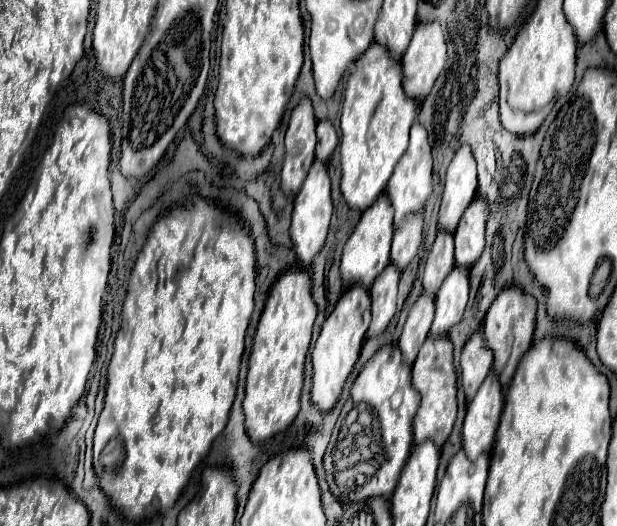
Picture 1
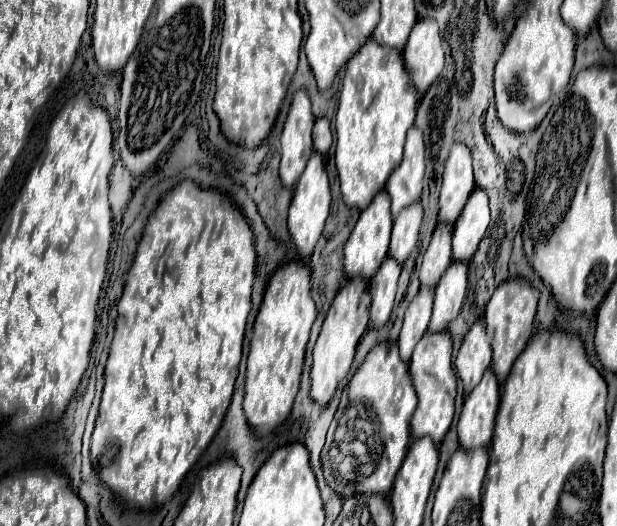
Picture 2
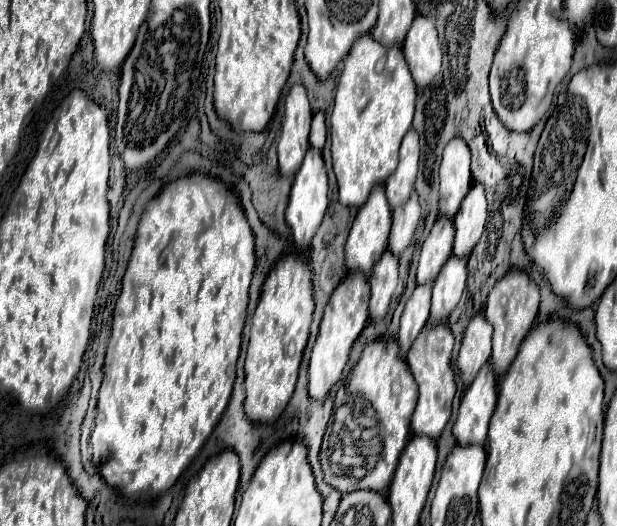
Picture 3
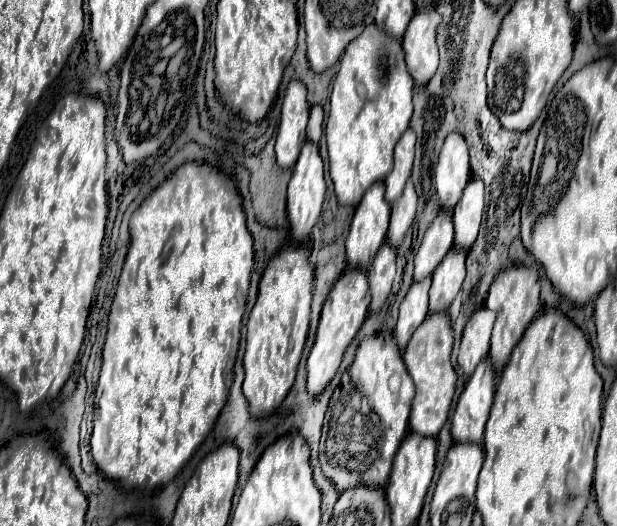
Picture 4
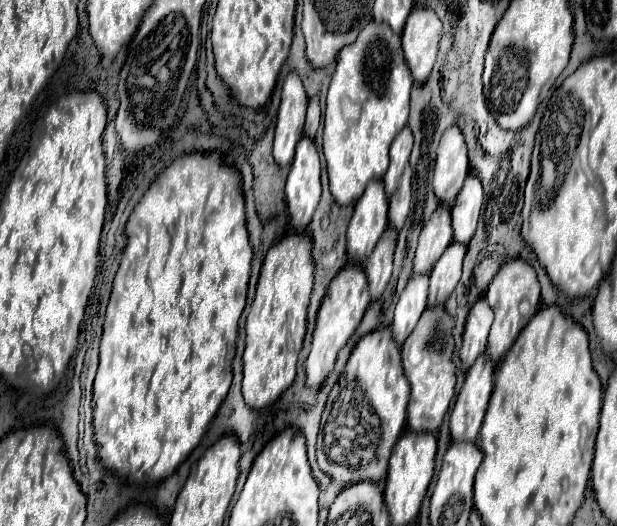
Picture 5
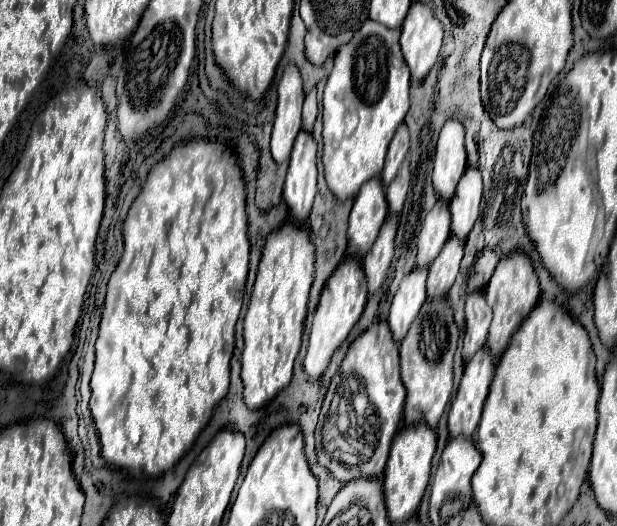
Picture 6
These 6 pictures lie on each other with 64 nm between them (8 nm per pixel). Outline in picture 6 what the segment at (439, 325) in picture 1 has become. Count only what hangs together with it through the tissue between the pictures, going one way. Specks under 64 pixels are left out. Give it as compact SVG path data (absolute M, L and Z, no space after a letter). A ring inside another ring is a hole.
M456 236L448 238L448 244L444 244L440 256L430 264L428 272L428 298L446 296L450 286L454 284L454 278L460 268L460 260L464 254L464 242L456 240Z

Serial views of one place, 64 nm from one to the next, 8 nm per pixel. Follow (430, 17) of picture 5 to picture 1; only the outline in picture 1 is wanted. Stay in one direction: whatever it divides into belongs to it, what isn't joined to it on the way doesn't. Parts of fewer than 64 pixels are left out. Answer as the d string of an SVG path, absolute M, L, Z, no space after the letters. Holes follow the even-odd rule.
M436 20L420 22L412 42L402 56L404 90L416 100L424 100L446 64L446 42Z

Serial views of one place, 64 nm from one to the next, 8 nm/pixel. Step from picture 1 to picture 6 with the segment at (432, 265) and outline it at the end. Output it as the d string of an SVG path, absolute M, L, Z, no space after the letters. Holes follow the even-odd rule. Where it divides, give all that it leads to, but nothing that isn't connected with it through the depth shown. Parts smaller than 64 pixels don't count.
M438 198L434 208L424 218L424 224L418 234L416 266L420 268L430 266L448 238L450 238L450 202Z

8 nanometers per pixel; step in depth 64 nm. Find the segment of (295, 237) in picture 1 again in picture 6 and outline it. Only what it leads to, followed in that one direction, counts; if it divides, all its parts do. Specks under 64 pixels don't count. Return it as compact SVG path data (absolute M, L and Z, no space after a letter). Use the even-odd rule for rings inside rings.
M300 130L294 140L284 184L284 202L296 222L304 222L310 214L316 194L316 176L316 142L310 132Z

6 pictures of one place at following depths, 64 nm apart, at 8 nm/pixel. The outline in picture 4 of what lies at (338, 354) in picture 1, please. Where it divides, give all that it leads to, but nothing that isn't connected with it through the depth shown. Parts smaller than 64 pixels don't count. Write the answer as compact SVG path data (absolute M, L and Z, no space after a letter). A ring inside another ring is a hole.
M358 268L344 270L344 274L336 280L336 284L332 286L332 290L324 302L324 308L320 314L320 324L316 330L316 342L314 342L310 356L308 356L308 362L306 362L308 392L312 396L320 394L326 388L326 384L334 378L346 346L352 342L358 328L366 320L368 308L370 308L370 294L368 294L366 272L358 270Z

